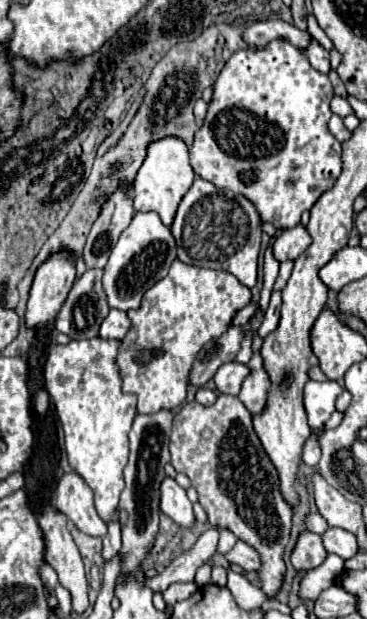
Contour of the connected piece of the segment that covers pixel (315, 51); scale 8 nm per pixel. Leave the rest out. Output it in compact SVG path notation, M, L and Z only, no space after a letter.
M310 38L310 44L306 48L306 56L310 60L310 64L318 70L318 72L324 72L328 74L330 70L330 62L328 62L328 50L324 46L320 46L314 38Z

